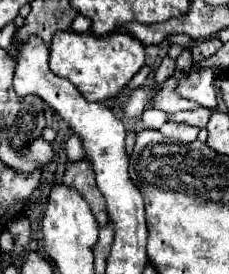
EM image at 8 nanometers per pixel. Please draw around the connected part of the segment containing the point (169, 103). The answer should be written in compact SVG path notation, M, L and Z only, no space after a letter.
M170 76L164 84L160 84L158 92L156 92L154 98L152 98L154 108L164 110L164 112L178 112L178 110L194 110L194 108L198 108L196 102L184 100L182 96L176 94L176 90L174 90L176 84L174 84L174 80L178 80L178 78Z

